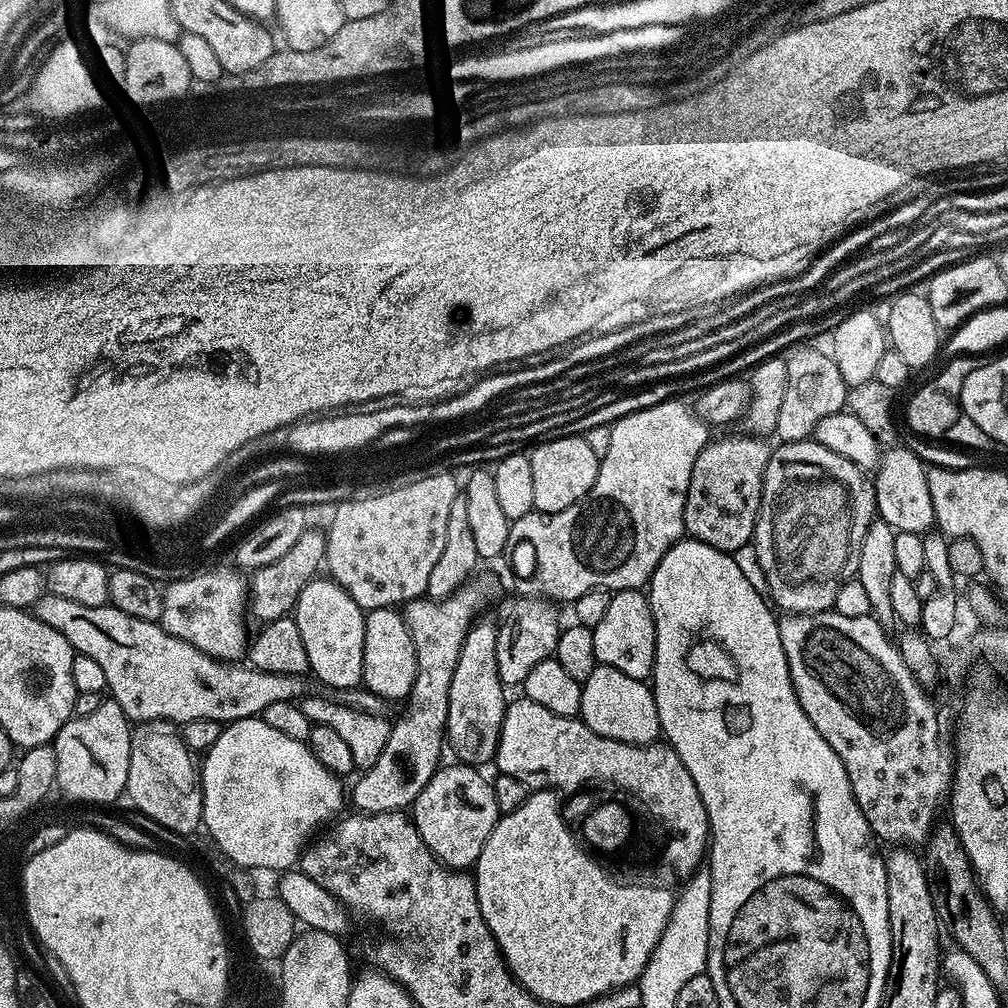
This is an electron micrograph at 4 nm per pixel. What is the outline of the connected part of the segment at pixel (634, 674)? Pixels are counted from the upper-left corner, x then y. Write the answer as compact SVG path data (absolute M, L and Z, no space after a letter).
M631 588L612 593L610 607L592 629L594 654L597 664L614 666L630 678L647 681L652 674L656 657L656 620L652 617L650 602L641 589Z

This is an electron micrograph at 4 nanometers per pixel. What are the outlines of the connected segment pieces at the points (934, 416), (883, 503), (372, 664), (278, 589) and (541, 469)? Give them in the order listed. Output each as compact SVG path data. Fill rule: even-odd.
M962 356L947 361L948 365L933 380L928 380L908 400L908 424L920 436L929 436L940 440L945 436L952 444L988 444L990 437L984 433L984 427L965 419L960 395L964 385L968 384L971 372L978 367L975 356Z
M889 447L881 455L880 463L874 472L876 515L898 534L904 535L905 532L908 536L923 537L933 531L936 522L934 502L930 502L928 468L910 449L896 447Z
M399 607L374 608L364 618L363 687L378 694L383 700L403 701L411 696L416 677L416 655L410 630Z
M309 530L294 542L294 547L278 558L278 562L270 562L270 566L255 569L250 576L250 591L248 594L248 608L250 616L260 620L261 625L270 623L283 616L289 615L295 609L302 590L312 580L317 579L316 572L325 567L324 555L326 554L327 535L323 531Z
M567 436L554 442L536 444L530 452L530 471L534 481L534 509L551 514L574 506L594 486L600 469L600 457L590 450L583 436Z

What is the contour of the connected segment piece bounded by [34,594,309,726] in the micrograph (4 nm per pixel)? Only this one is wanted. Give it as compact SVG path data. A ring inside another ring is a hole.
M45 594L36 603L34 615L46 622L46 626L58 630L58 634L70 642L73 653L94 658L94 662L98 662L98 667L106 674L107 695L116 700L129 721L137 725L164 720L182 726L186 722L194 722L194 718L210 718L221 722L245 720L251 716L259 717L266 706L274 702L299 701L309 691L304 676L270 674L244 662L215 660L210 654L198 650L198 646L182 642L182 638L174 638L174 634L170 634L157 621L122 614L122 610L108 604L82 606L78 602L70 602L70 598Z

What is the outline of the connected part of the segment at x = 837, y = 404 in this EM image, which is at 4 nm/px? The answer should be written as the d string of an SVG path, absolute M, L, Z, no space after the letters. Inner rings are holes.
M804 346L787 357L789 381L783 395L781 410L778 411L775 439L780 444L790 444L807 440L816 431L816 424L835 412L845 411L850 385L838 374L838 366L827 351ZM801 351L801 352L800 352ZM796 352L796 353L795 353Z

